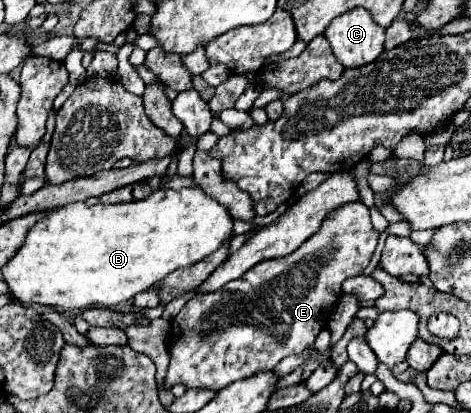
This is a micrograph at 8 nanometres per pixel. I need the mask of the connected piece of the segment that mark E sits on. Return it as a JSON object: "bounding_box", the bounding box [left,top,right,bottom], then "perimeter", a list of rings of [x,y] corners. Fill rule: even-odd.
{"bounding_box":[162,201,378,391],"perimeter":[[[362,201],[346,203],[344,207],[340,207],[340,211],[328,215],[328,219],[322,223],[322,229],[308,241],[304,241],[302,247],[298,247],[290,255],[262,261],[254,265],[250,271],[246,271],[240,279],[234,279],[232,283],[226,283],[216,291],[196,295],[194,299],[190,299],[182,307],[182,311],[170,321],[170,365],[162,387],[172,389],[174,385],[182,383],[188,389],[202,387],[220,391],[222,387],[234,381],[248,379],[264,371],[272,371],[288,355],[308,353],[306,361],[320,357],[320,351],[316,351],[312,345],[318,333],[328,325],[330,309],[342,295],[342,281],[364,273],[372,259],[376,243],[378,233],[374,231],[370,221],[370,207]]]}

